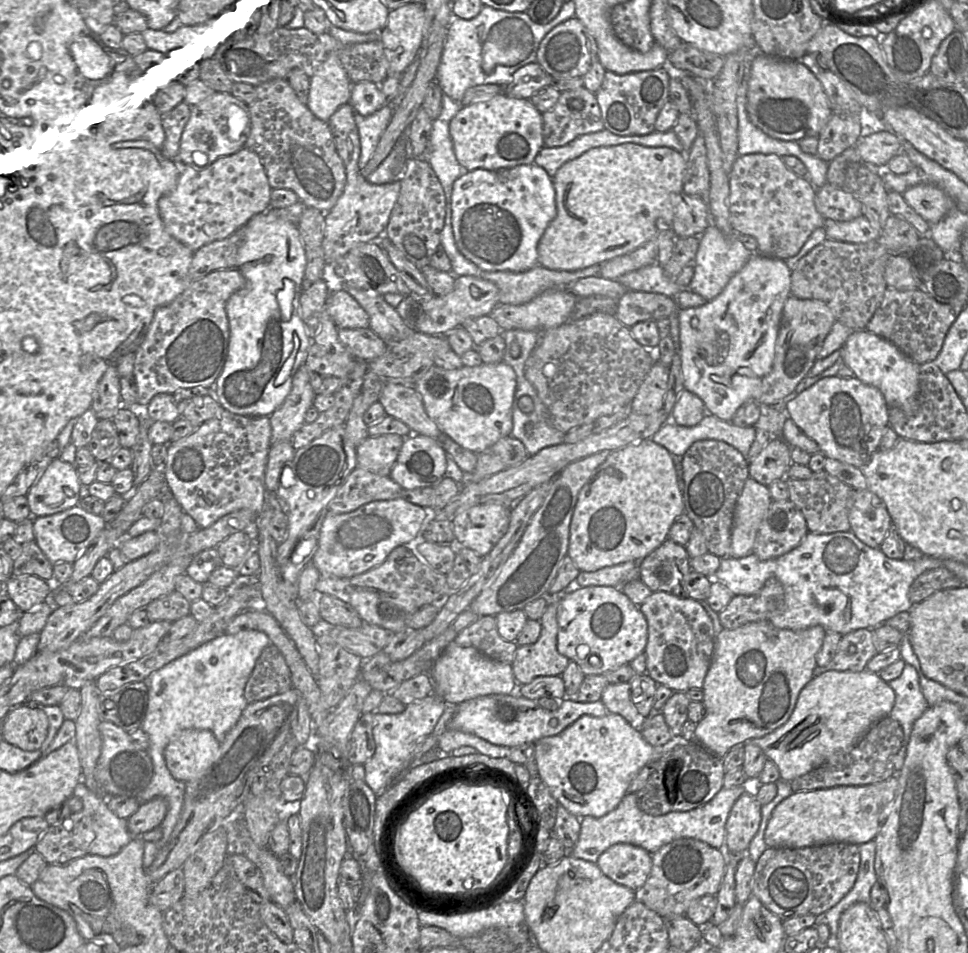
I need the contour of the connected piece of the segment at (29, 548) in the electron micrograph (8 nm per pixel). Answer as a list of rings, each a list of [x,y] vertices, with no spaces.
[[[36,541],[21,545],[22,552],[14,560],[13,576],[35,575],[46,581],[52,581],[54,565],[48,560]]]

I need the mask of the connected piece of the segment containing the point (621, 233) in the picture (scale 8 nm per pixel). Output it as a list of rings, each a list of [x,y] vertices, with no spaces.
[[[623,143],[613,146],[600,146],[592,148],[579,157],[564,163],[553,177],[555,189],[556,216],[545,229],[537,246],[538,264],[550,270],[576,271],[595,264],[602,263],[614,257],[629,253],[662,230],[671,228],[674,210],[673,197],[683,192],[683,179],[686,170],[686,154],[668,147],[647,147],[634,143]]]

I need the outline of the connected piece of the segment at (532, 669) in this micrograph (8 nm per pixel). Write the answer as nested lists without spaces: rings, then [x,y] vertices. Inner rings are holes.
[[[558,597],[548,599],[548,606],[540,619],[541,633],[538,640],[518,646],[512,670],[519,685],[528,684],[541,676],[561,676],[570,660],[557,650]]]

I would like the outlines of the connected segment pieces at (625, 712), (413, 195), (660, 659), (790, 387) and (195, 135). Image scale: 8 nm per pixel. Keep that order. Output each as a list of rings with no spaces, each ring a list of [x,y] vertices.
[[[609,683],[602,693],[601,701],[609,713],[622,716],[632,727],[639,730],[645,717],[632,702],[629,683]]]
[[[409,156],[400,176],[400,192],[385,228],[388,238],[418,268],[430,265],[431,257],[440,247],[445,221],[446,198],[443,187],[425,158]]]
[[[664,591],[652,592],[639,605],[648,624],[648,641],[645,647],[647,674],[658,684],[669,687],[671,690],[685,693],[689,689],[702,689],[704,679],[710,667],[716,634],[713,622],[704,607],[689,596],[679,598]]]
[[[793,295],[787,298],[782,311],[772,368],[762,380],[761,395],[757,399],[760,405],[775,405],[785,402],[785,399],[796,389],[797,385],[813,367],[817,360],[817,355],[835,322],[837,321],[831,309],[823,301],[817,299],[798,299]]]
[[[214,91],[201,102],[190,106],[190,116],[182,131],[176,162],[204,167],[246,145],[249,112],[246,103],[229,92]]]

